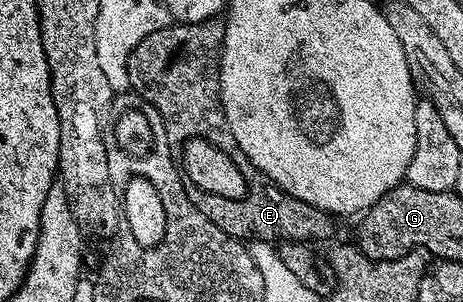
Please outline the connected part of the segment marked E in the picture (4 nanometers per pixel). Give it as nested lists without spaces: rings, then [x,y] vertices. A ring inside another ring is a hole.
[[[218,114],[218,130],[222,130],[222,138],[218,138],[218,142],[222,142],[222,149],[225,146],[230,146],[227,156],[238,165],[243,177],[249,183],[248,193],[244,198],[230,198],[230,210],[226,210],[226,198],[224,197],[214,195],[199,197],[197,206],[203,216],[207,217],[228,236],[245,240],[247,243],[309,243],[310,238],[330,238],[333,236],[335,219],[327,210],[316,208],[312,204],[304,204],[304,200],[296,200],[296,196],[284,192],[273,182],[263,179],[262,175],[258,173],[258,169],[248,160],[248,156],[244,156],[244,152],[240,152],[236,140],[228,128],[228,120],[224,114]]]

